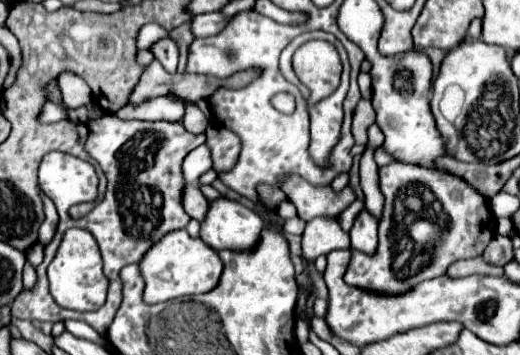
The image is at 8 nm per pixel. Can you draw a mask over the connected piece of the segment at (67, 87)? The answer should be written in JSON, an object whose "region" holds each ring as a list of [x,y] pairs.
{"region":[[[61,73],[58,77],[58,83],[61,92],[63,92],[63,99],[66,98],[66,95],[64,94],[72,93],[71,99],[68,99],[69,103],[66,103],[71,108],[77,108],[79,107],[79,105],[83,105],[83,103],[89,103],[89,101],[93,99],[93,97],[91,97],[91,89],[89,89],[89,85],[85,83],[85,79],[81,79],[81,77],[76,75],[75,73]]]}

